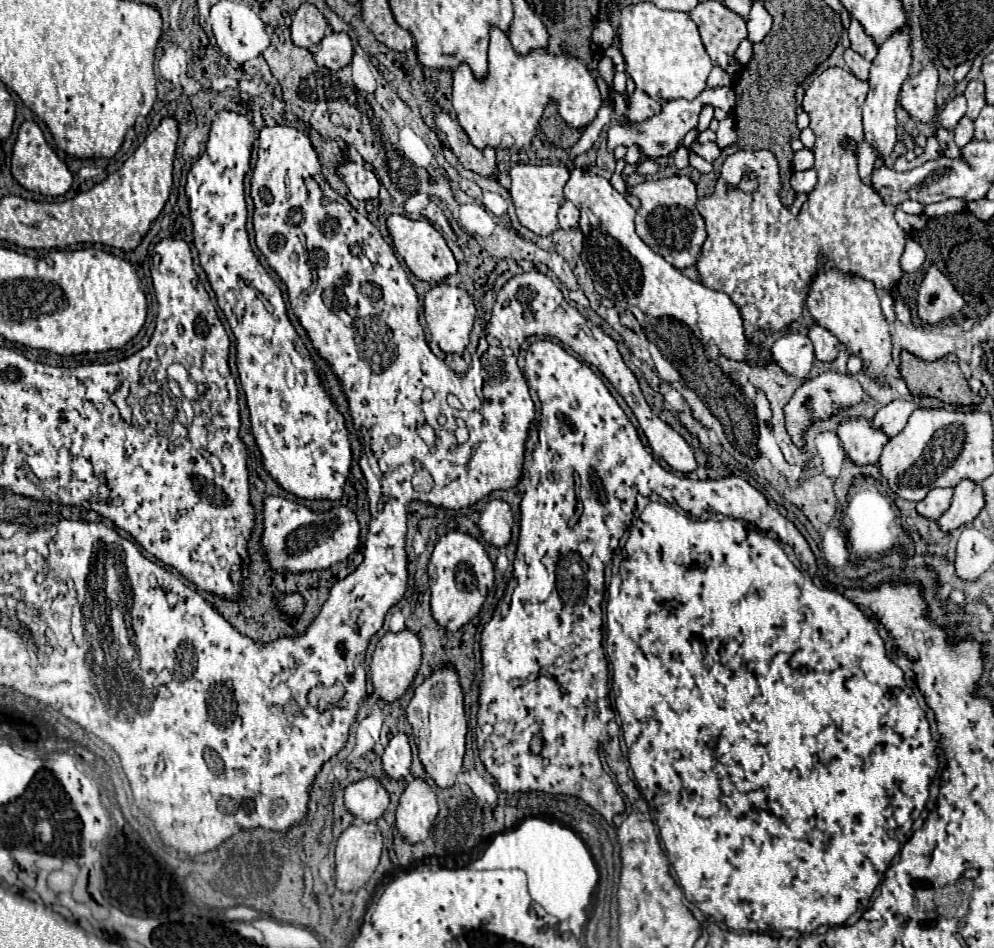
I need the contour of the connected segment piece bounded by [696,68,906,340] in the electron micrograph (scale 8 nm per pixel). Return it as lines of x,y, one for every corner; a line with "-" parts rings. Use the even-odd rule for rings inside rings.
846,68
824,70
806,90
804,110
810,114
810,128
816,136
814,170
818,174
818,184
814,186
812,192
808,192
808,200
804,202
796,218
778,200
780,185
778,162
773,153
765,149
756,150
756,152
740,150
728,156
722,166
720,178
716,182
714,194
710,198
698,198
696,206
706,222
706,232
708,232
708,238
702,246
700,260
696,262
700,282
710,290
720,290
730,296
730,300
738,306
742,314
744,334
748,340
752,340
752,334
760,328
778,332
802,316
804,302
808,296
808,286
810,286
810,280
818,272
818,262
822,256
826,258
822,268
836,268
842,274
856,274
864,280
870,280
878,290
894,286
904,274
900,268
900,254
904,250
906,232
894,220
896,208
890,204
884,204
880,196
872,190
872,186
862,184
858,176
858,158
856,158
854,148
842,146
844,138
850,138
856,144
860,144
864,138
862,104
864,104
866,94
868,94
868,82
856,80
854,74
-
746,170
753,170
758,174
758,190
754,194
747,194
740,189
740,180
-
756,206
760,210
760,226
782,226
782,230
776,230
776,228
760,230

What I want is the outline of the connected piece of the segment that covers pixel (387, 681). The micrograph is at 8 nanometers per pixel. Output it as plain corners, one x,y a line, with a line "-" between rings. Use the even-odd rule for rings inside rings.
402,630
396,634
388,632
378,642
378,646
372,654
372,662
370,662
372,684
374,684
374,692
378,694
378,698
384,702
396,702
398,698
402,698
414,682
414,676
420,668
420,660
422,660
422,648
420,648
420,640
414,632
410,632
410,630

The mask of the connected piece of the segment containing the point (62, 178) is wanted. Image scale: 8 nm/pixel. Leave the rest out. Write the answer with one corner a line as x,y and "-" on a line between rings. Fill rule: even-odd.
22,122
18,128
18,136
12,148
12,164
10,164
14,180
24,186
30,192
42,194
42,196
62,196
72,186
72,174
66,168
66,164
56,156
56,152
46,142
40,126
36,122

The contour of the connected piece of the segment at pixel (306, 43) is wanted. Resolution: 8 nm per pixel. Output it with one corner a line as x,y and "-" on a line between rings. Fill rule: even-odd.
302,4
298,8
298,12
292,18
292,42
294,46
300,48
310,48
312,44
318,44
324,38
324,30
326,30
326,20
322,16
322,12
312,6
312,4

